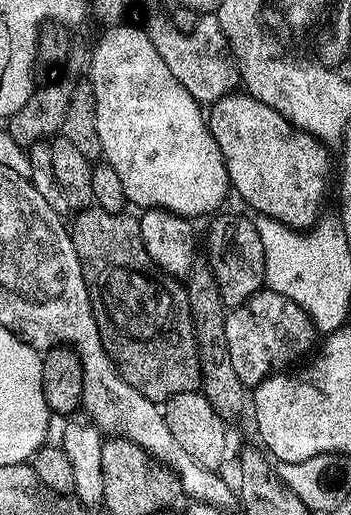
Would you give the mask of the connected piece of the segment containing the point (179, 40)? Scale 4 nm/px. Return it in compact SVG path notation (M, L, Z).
M150 17L144 22L146 34L150 36L152 47L168 63L168 71L180 79L182 86L200 103L213 103L235 92L240 85L240 69L232 60L227 48L226 32L213 20L206 19L198 24L194 33L181 33L173 20L162 17Z

